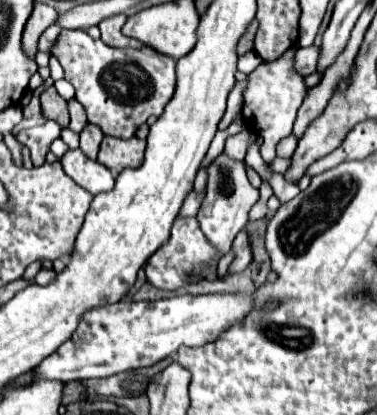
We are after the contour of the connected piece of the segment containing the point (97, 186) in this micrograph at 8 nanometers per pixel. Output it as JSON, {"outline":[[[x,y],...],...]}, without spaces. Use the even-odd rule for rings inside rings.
{"outline":[[[78,149],[74,151],[68,151],[62,159],[62,167],[64,167],[64,173],[68,177],[72,177],[82,189],[86,189],[88,193],[92,195],[98,195],[98,193],[106,193],[106,191],[112,191],[114,187],[114,177],[112,173],[100,165],[98,161],[92,161],[88,159],[84,153],[80,153]]]}

